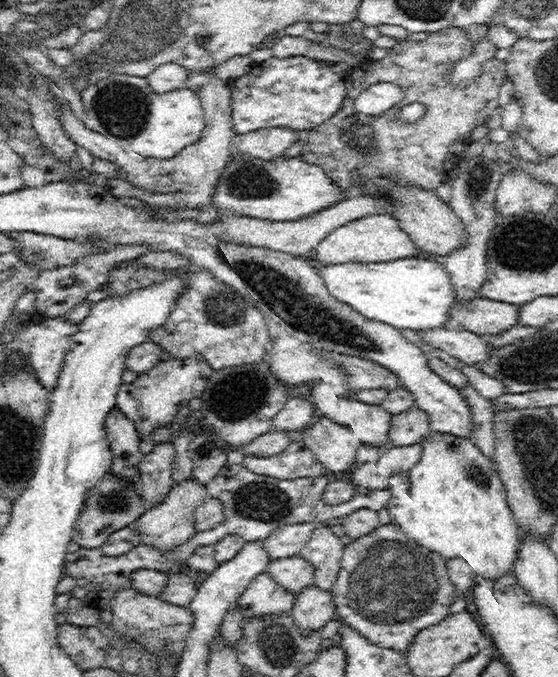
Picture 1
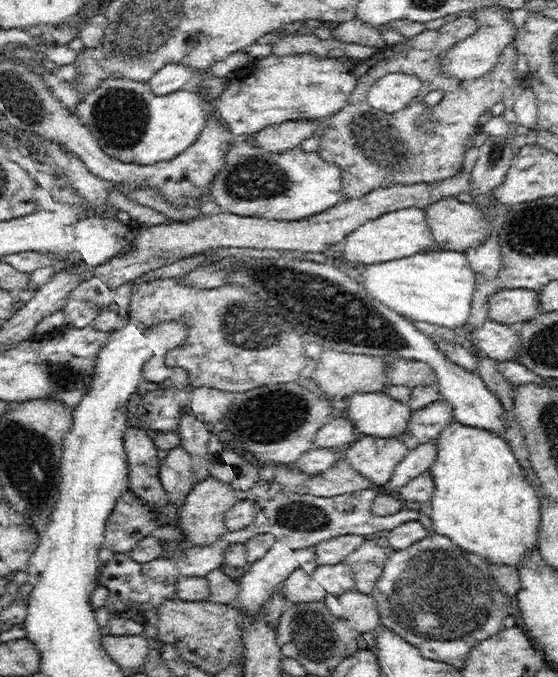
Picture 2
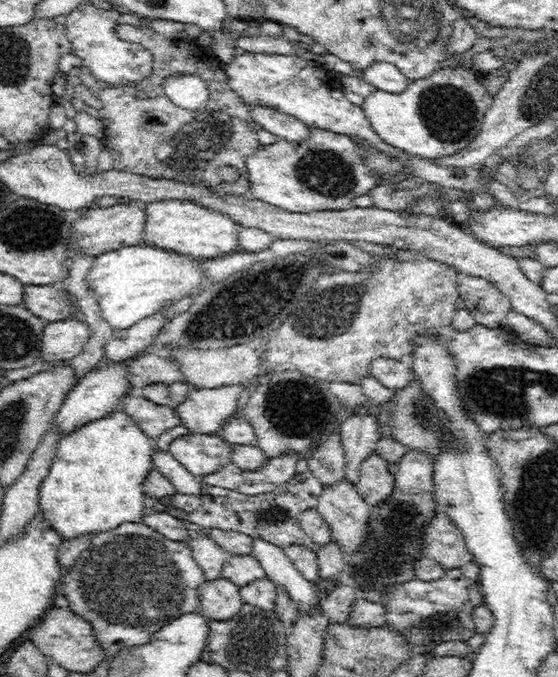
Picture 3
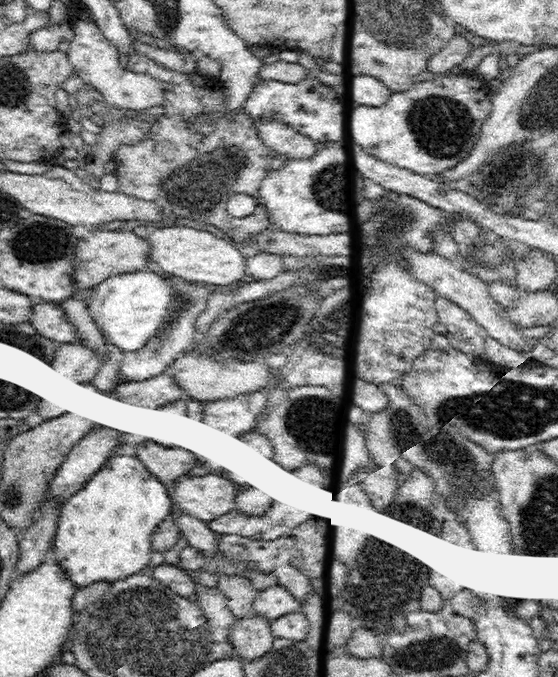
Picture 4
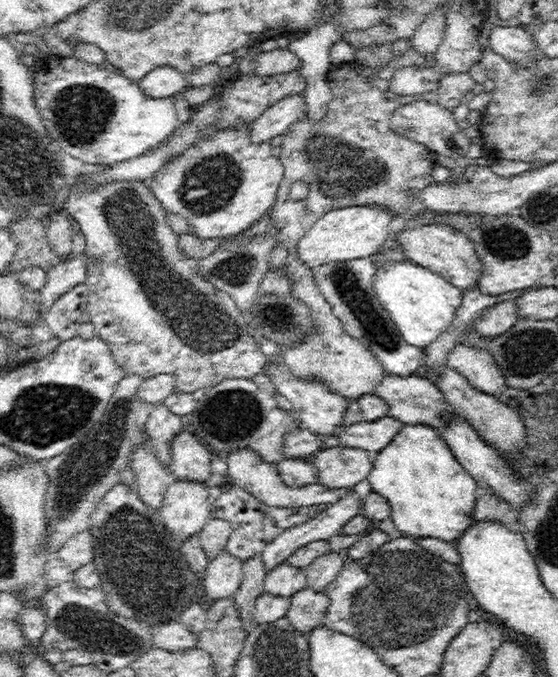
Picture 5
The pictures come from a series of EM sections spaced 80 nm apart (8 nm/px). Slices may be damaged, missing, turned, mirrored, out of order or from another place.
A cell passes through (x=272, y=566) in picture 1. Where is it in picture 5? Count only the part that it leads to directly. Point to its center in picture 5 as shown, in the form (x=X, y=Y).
(x=282, y=580)

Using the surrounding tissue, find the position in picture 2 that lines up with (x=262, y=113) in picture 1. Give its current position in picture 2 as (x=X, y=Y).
(x=266, y=109)

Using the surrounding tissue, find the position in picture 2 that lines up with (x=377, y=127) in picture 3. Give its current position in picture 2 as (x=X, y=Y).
(x=190, y=129)

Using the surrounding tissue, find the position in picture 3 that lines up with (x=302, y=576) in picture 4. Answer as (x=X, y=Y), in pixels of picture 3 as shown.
(x=271, y=544)

